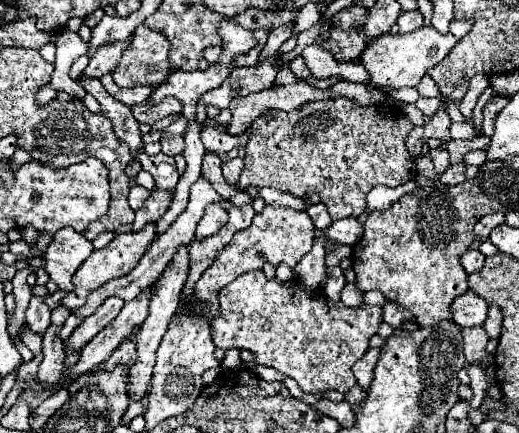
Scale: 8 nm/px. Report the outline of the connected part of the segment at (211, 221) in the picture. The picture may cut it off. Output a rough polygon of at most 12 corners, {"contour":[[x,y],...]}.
{"contour":[[217,204],[207,206],[197,224],[195,238],[217,234],[227,212]]}

